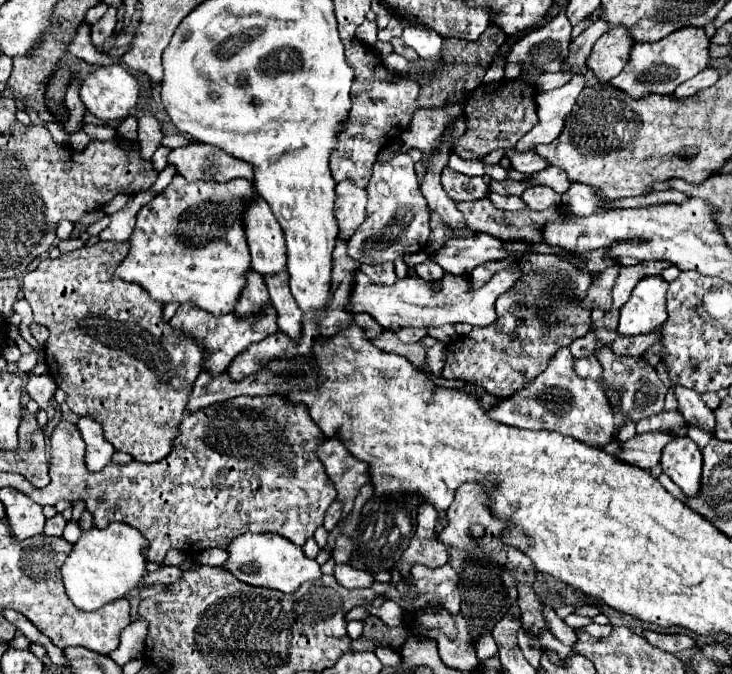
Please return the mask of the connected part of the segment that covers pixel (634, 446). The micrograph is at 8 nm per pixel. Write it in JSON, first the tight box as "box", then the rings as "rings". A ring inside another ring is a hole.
{"box":[618,432,674,470],"rings":[[[666,432],[638,434],[632,440],[622,444],[622,452],[618,454],[618,458],[632,466],[650,470],[660,462],[662,448],[672,440],[674,440],[674,434],[666,434]]]}

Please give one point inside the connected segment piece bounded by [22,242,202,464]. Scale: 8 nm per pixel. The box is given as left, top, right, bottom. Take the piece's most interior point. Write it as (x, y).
(109, 349)

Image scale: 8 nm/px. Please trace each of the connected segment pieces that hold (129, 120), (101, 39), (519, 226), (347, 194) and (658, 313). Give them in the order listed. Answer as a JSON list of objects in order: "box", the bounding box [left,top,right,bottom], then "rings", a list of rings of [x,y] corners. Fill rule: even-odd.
[{"box":[117,116,138,141],"rings":[[[128,116],[118,125],[117,133],[130,141],[136,141],[138,136],[137,127],[137,120],[134,117]]]},{"box":[92,8,118,46],"rings":[[[110,8],[96,24],[92,24],[92,42],[94,42],[94,46],[102,46],[114,34],[116,22],[118,22],[116,8]]]},{"box":[458,198,556,242],"rings":[[[488,198],[476,200],[476,202],[464,202],[458,204],[458,210],[466,218],[466,226],[474,232],[488,232],[500,240],[528,240],[528,242],[540,242],[540,226],[546,220],[556,220],[556,212],[506,212],[498,210]]]},{"box":[336,182,368,238],"rings":[[[350,182],[336,184],[336,220],[338,220],[338,236],[348,238],[352,232],[364,222],[368,204],[368,194],[364,188],[358,188]]]},{"box":[620,276,668,336],"rings":[[[662,276],[642,278],[630,300],[620,308],[620,336],[634,336],[650,332],[652,328],[666,322],[666,292],[668,282]]]}]

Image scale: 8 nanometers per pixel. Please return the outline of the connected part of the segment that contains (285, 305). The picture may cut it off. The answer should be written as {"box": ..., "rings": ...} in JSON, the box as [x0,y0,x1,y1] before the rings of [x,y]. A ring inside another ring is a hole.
{"box":[264,272,302,342],"rings":[[[280,272],[276,276],[264,276],[268,282],[268,292],[272,304],[278,312],[278,330],[286,334],[290,340],[300,342],[302,338],[302,312],[296,308],[294,296],[288,288],[288,272]]]}

